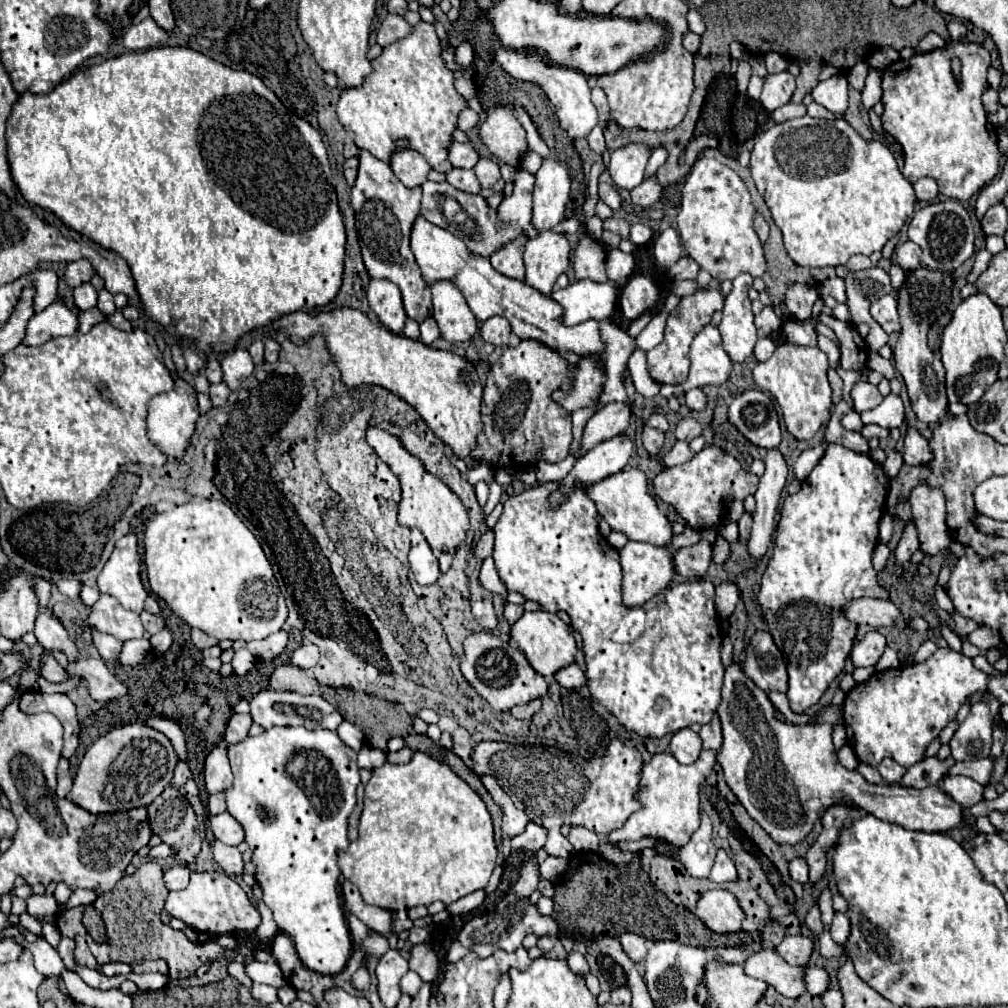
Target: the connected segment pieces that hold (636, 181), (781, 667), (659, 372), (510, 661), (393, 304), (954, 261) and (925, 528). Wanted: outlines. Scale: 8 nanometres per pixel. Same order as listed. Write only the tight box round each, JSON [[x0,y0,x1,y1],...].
[[608,143,650,189],[744,631,788,693],[646,289,724,385],[462,631,548,711],[366,279,406,333],[908,199,974,271],[910,485,950,555]]

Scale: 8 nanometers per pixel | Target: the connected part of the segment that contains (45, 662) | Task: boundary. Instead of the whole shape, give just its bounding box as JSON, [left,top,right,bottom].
[42,655,68,683]

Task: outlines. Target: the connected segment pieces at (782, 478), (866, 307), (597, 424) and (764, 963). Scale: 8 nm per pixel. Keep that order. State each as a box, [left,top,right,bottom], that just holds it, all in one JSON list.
[[748,449,788,563],[844,267,892,325],[574,403,632,457],[744,949,806,999]]

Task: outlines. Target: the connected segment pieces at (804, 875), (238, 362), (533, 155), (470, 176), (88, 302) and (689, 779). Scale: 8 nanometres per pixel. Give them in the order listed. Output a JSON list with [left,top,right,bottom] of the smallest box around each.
[[790,859,808,883],[222,347,254,389],[522,149,542,173],[448,169,482,193],[73,283,98,311],[608,751,716,847]]

